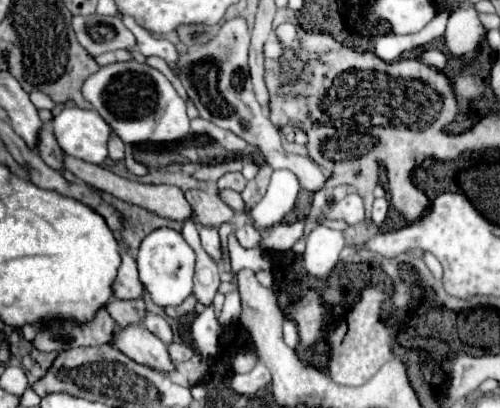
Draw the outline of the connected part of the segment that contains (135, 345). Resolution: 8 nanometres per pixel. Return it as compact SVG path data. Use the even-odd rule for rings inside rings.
M143 325L119 327L113 333L111 345L117 347L127 357L131 357L139 365L159 369L161 373L173 371L173 361L167 353L167 345Z

